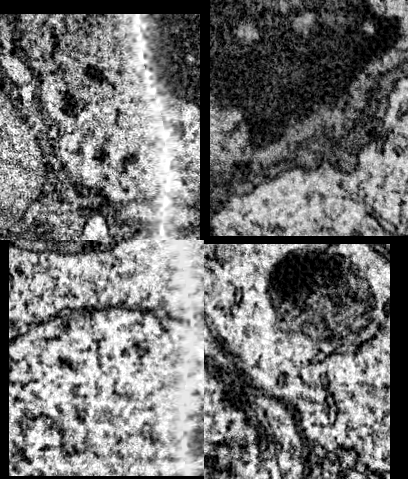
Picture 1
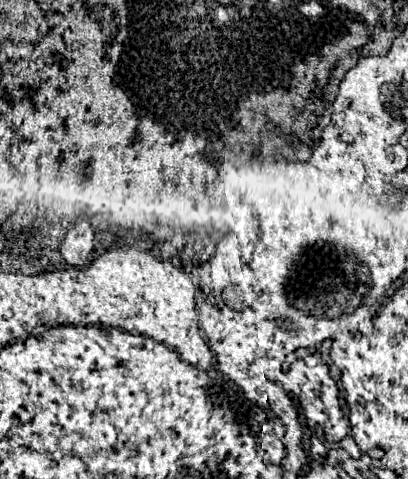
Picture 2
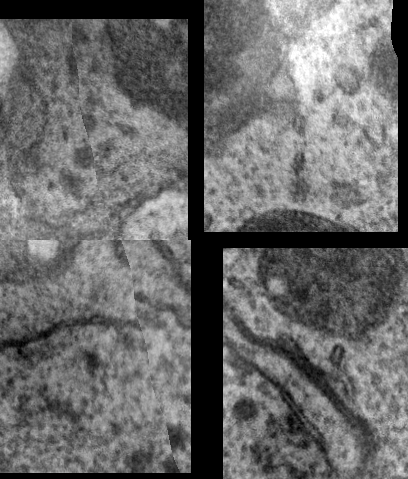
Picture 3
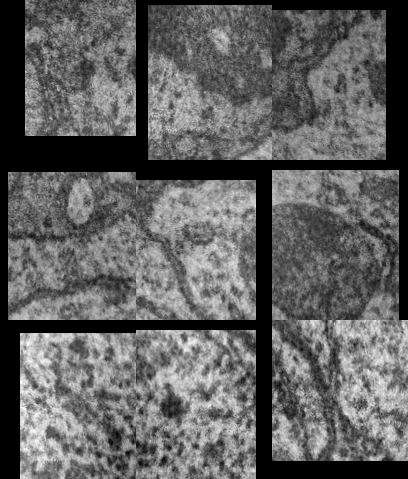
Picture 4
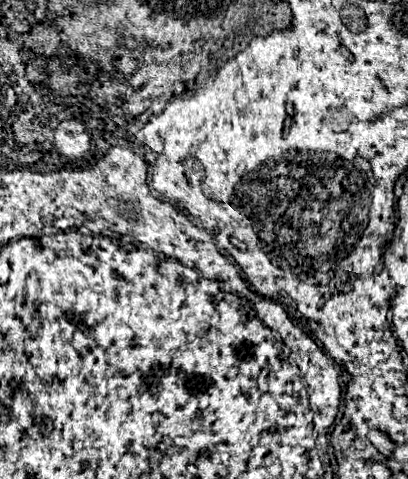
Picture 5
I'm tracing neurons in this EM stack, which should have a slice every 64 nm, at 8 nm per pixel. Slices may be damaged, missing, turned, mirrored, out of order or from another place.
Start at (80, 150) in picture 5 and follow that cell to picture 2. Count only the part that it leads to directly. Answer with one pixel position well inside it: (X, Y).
(79, 243)

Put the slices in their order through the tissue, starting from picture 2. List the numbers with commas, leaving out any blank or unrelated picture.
2, 1, 4, 3, 5

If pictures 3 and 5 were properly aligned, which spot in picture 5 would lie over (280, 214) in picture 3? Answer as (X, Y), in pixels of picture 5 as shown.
(273, 158)

